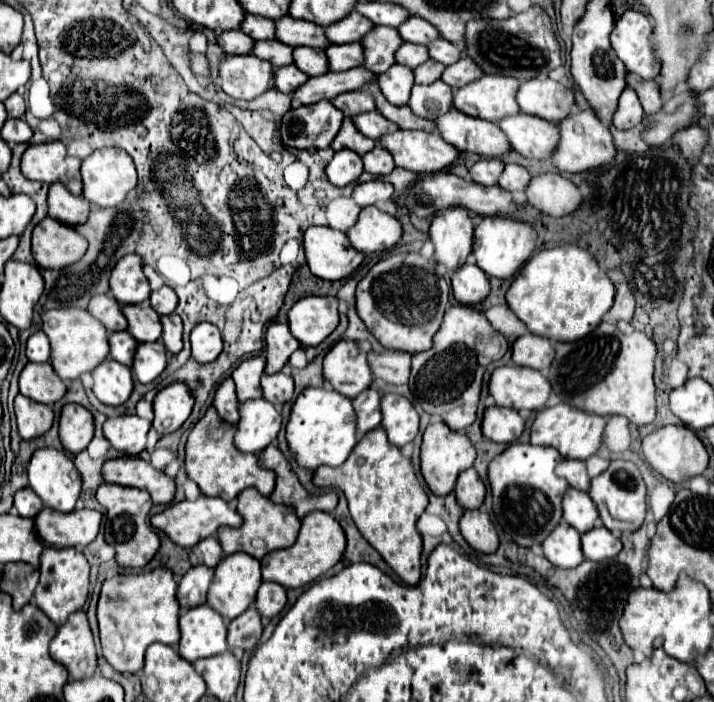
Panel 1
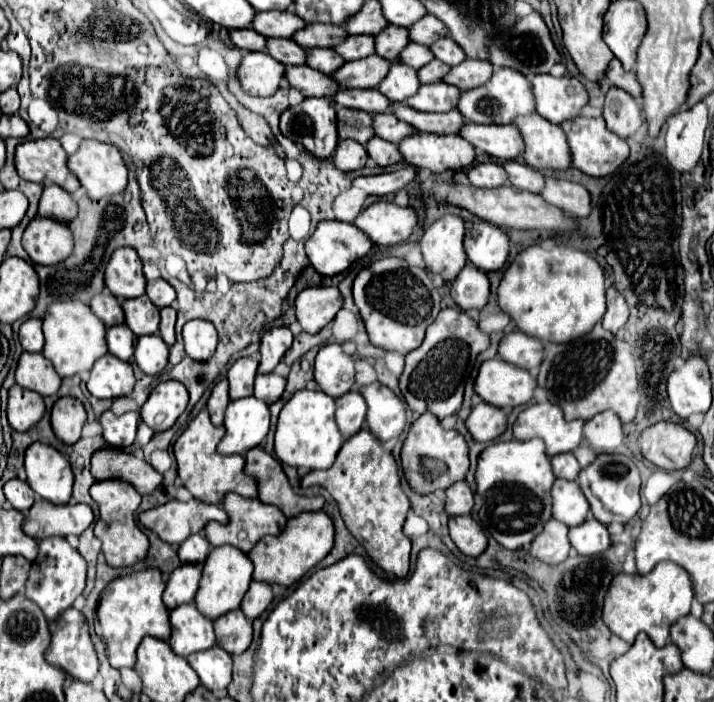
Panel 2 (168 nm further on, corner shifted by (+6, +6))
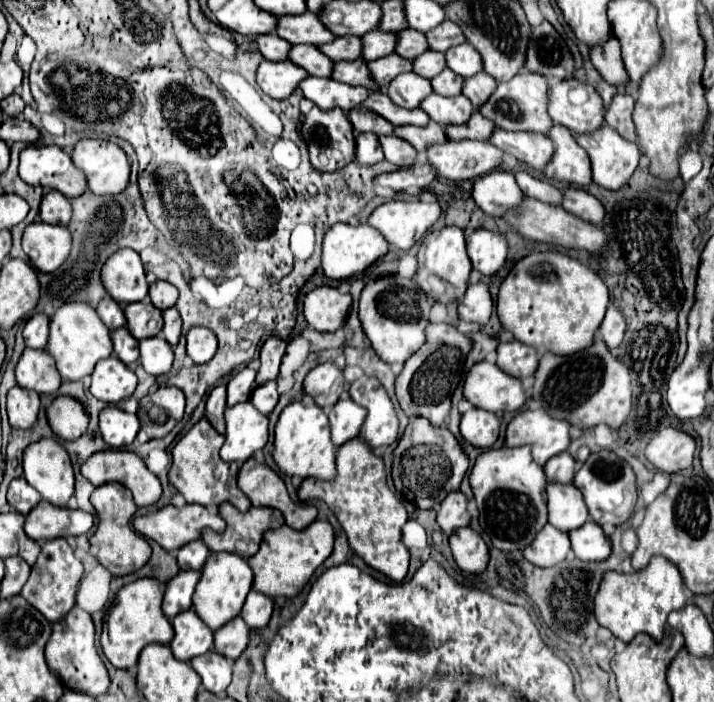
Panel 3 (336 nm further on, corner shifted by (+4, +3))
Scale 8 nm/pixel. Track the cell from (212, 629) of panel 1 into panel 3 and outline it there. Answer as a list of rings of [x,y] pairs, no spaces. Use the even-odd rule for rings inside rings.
[[[194,609],[182,611],[172,619],[174,625],[174,639],[170,643],[170,649],[176,659],[190,661],[198,655],[204,655],[214,645],[214,633],[212,629],[198,617]]]

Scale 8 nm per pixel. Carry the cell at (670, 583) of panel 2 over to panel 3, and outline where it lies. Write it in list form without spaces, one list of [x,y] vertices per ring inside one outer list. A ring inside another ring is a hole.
[[[654,557],[646,569],[636,573],[616,573],[608,571],[600,583],[598,595],[594,599],[596,621],[610,629],[618,639],[630,643],[638,633],[648,633],[652,639],[662,639],[666,631],[666,617],[672,611],[686,607],[688,599],[684,595],[684,581],[678,567],[668,559]]]

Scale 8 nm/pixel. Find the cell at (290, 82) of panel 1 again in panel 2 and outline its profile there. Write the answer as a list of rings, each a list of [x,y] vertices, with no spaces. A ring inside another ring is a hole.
[[[290,66],[286,72],[286,78],[292,88],[300,90],[304,96],[334,96],[340,90],[340,84],[332,80],[332,76],[326,76],[310,66]]]

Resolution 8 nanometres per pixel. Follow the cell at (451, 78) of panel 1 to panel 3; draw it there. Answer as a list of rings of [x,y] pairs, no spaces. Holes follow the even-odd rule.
[[[480,71],[480,75],[472,75],[472,77],[464,79],[462,95],[466,95],[472,101],[474,109],[478,109],[482,103],[486,103],[486,99],[494,93],[494,89],[496,89],[494,77]]]

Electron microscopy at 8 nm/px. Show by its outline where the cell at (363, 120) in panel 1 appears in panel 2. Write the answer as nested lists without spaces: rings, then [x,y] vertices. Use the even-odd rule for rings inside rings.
[[[374,114],[374,128],[376,128],[376,136],[398,144],[398,140],[404,140],[406,136],[412,136],[416,132],[416,128],[412,128],[410,124],[398,120],[394,114]]]

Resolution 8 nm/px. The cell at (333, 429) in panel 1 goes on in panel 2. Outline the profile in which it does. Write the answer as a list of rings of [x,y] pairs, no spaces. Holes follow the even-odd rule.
[[[300,390],[280,410],[274,438],[274,452],[280,462],[294,468],[326,470],[334,464],[342,442],[334,420],[334,398],[322,390]]]

